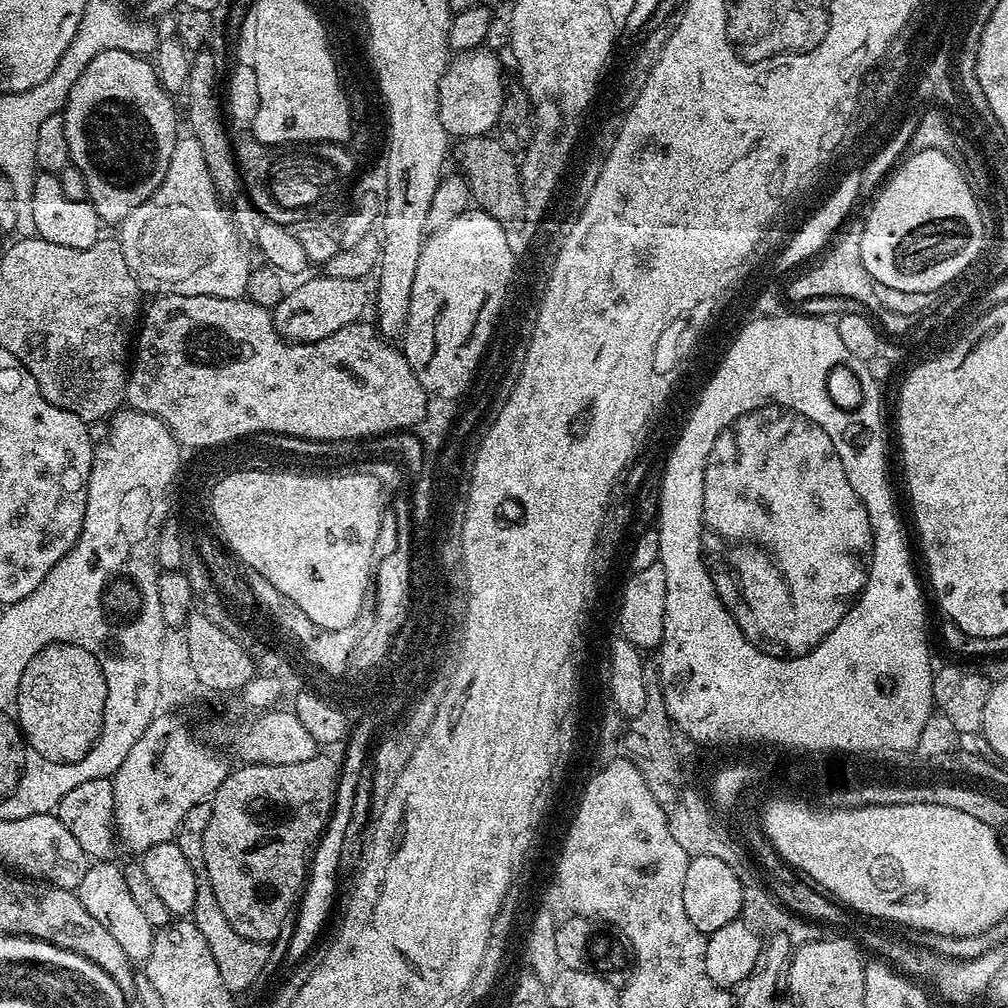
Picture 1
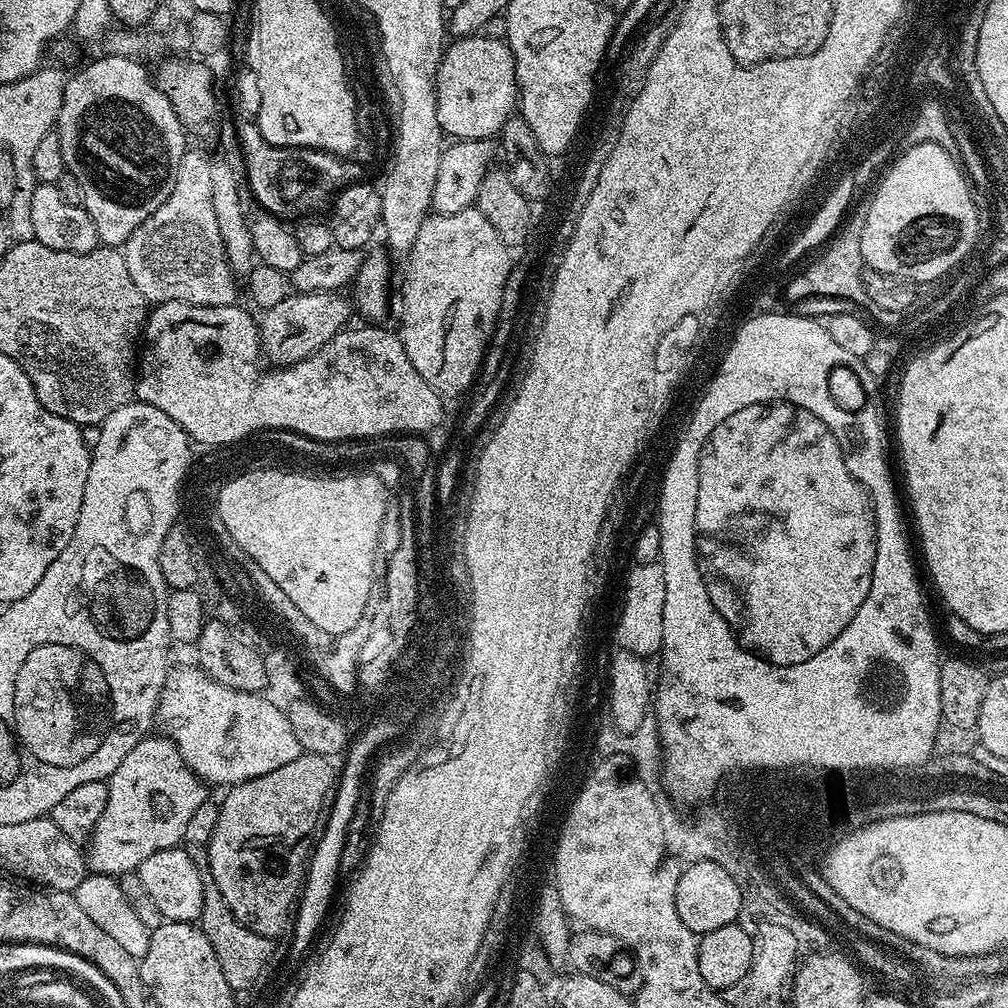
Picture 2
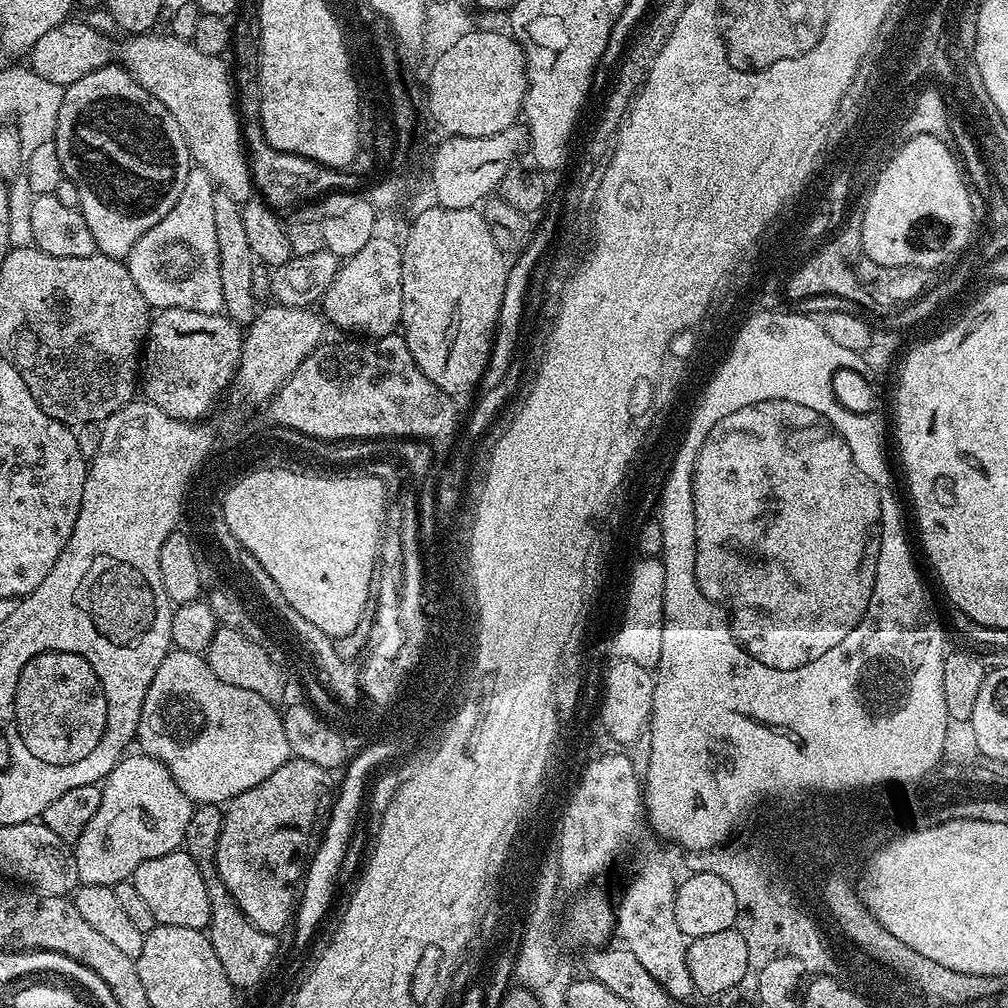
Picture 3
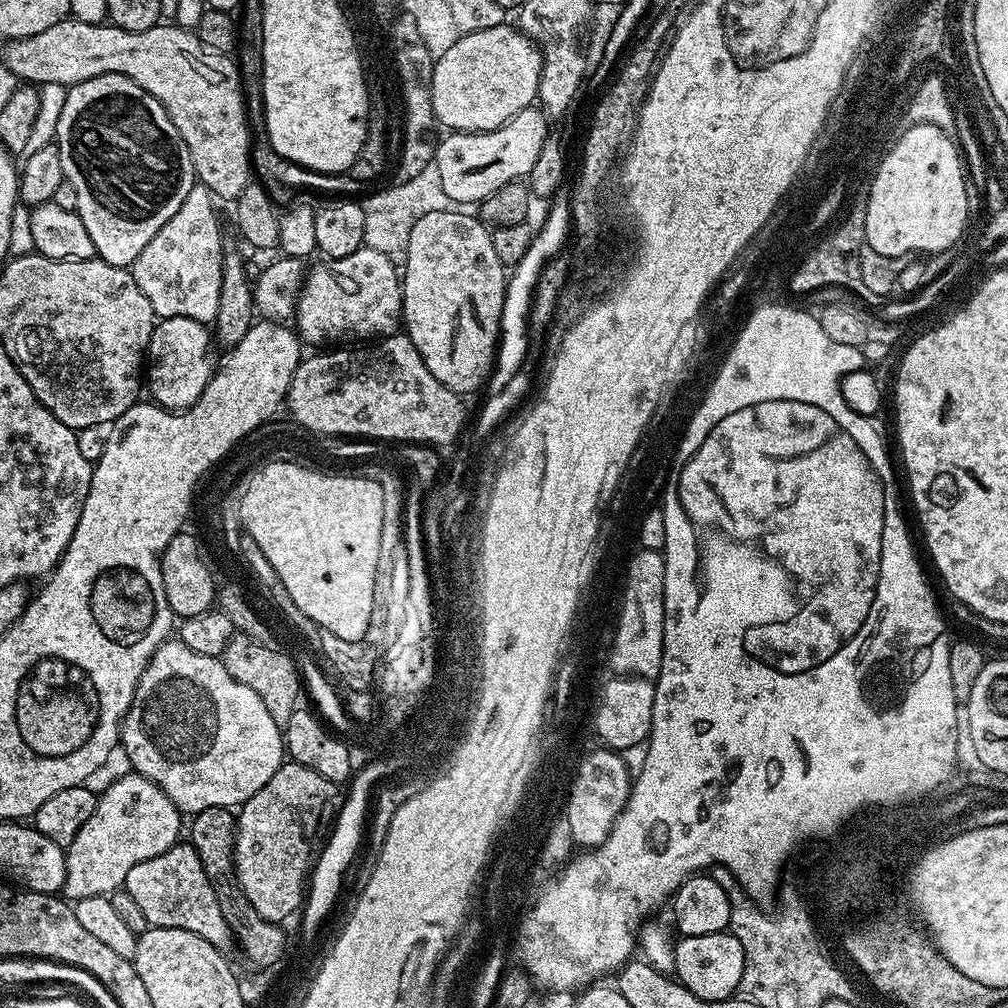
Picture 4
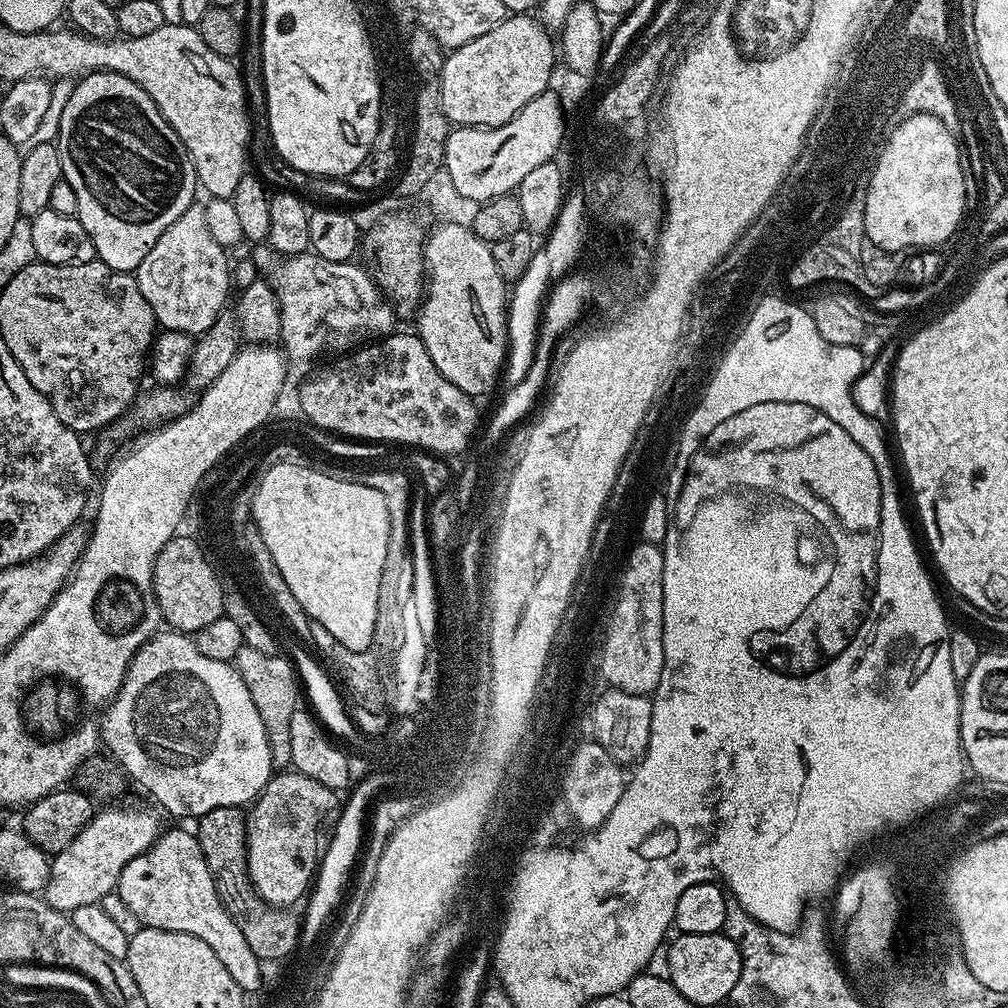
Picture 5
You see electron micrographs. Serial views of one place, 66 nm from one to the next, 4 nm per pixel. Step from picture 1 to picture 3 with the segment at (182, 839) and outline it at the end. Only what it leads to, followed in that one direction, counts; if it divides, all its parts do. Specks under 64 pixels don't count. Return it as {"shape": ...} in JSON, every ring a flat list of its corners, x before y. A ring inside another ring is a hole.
{"shape":[[202,804,193,807,182,848,190,854,190,858,194,858,202,874,202,882,206,882,206,894,210,898,210,922,206,935,214,946,214,954,218,954,218,960,224,962,232,980,238,984,251,984,259,979,269,957,272,956,273,944,272,940,269,940,272,933,258,930,258,926,245,918,240,907,234,902,230,890,226,890,226,882,222,882,216,865,216,847,223,825,224,812,221,805]]}

